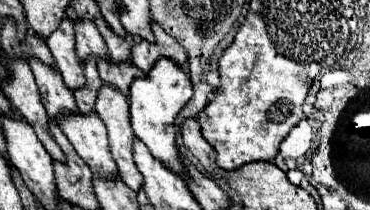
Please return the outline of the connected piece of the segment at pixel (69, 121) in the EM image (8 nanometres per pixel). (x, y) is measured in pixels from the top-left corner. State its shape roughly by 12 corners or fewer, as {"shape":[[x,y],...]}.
{"shape":[[96,112],[60,116],[94,176],[118,176]]}

